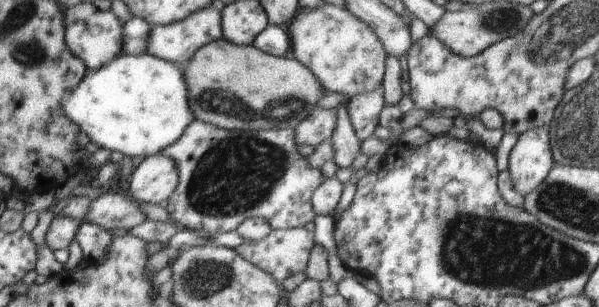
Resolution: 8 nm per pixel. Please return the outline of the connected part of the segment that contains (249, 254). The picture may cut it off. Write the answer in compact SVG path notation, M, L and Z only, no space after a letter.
M298 227L286 230L273 229L266 238L259 241L245 239L245 242L234 250L240 258L267 272L277 283L282 284L290 276L305 272L314 246L313 236L304 227Z

